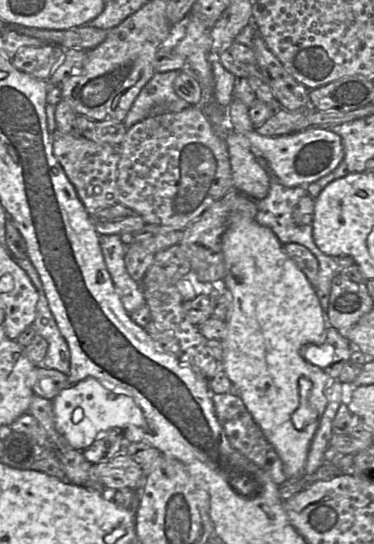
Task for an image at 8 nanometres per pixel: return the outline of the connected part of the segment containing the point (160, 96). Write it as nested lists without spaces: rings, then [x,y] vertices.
[[[180,70],[155,72],[134,100],[125,119],[126,129],[148,117],[189,108],[190,103],[180,98],[174,90],[174,80]]]

